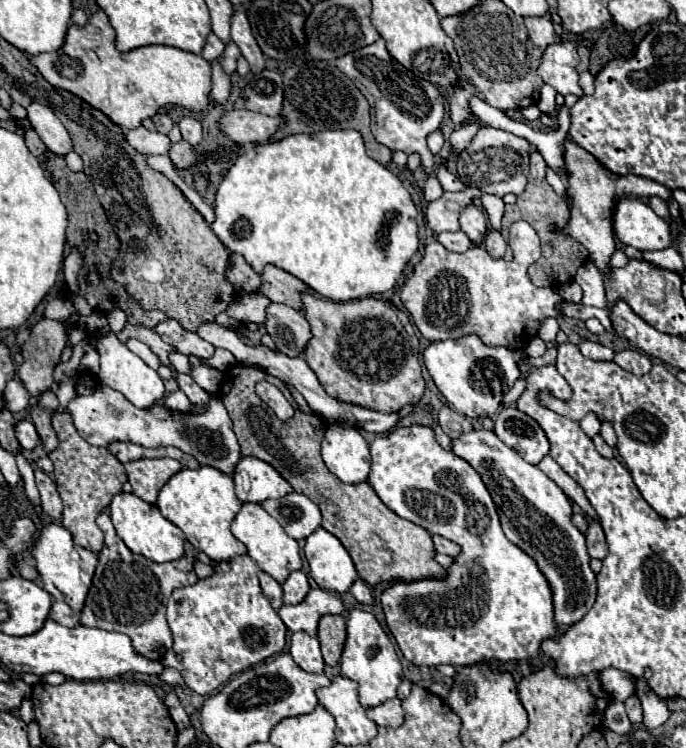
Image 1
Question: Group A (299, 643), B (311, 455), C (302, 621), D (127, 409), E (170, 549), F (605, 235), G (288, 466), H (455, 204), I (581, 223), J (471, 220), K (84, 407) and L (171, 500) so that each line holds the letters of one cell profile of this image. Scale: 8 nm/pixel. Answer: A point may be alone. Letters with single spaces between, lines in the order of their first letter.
A
B G
C
D K
E
F I
H
J
L

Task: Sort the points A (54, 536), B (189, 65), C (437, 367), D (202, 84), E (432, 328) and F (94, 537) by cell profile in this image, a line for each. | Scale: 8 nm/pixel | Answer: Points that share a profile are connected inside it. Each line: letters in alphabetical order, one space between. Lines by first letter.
A
B D
C
E
F

